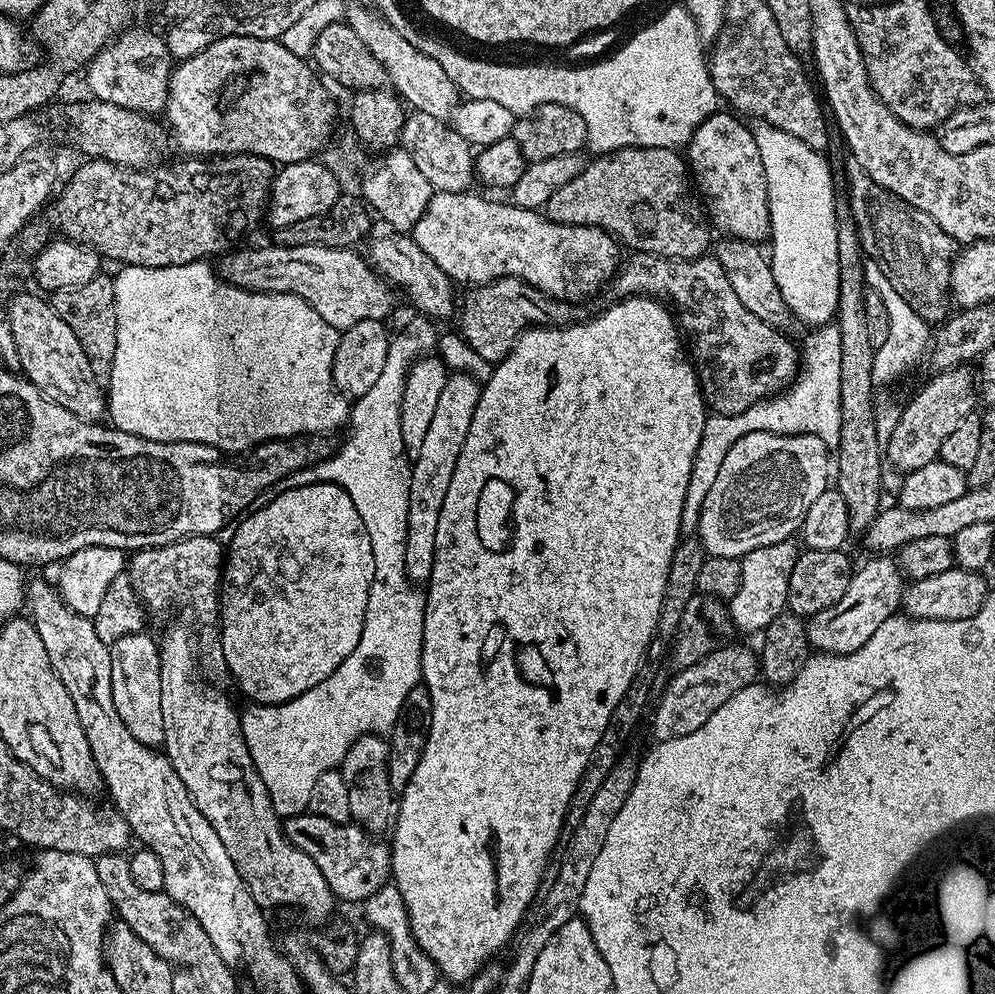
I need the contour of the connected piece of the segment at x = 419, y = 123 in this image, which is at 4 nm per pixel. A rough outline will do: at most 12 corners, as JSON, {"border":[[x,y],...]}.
{"border":[[415,111],[404,148],[433,189],[465,192],[476,176],[471,144]]}

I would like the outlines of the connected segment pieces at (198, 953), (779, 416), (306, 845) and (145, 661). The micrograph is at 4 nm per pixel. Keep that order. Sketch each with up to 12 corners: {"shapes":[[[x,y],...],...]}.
{"shapes":[[[97,855],[115,915],[184,970],[212,960],[206,930],[127,855]],[[788,396],[772,408],[712,414],[690,470],[684,511],[696,518],[738,438],[811,434],[839,446],[836,396]],[[309,810],[284,837],[333,897],[363,902],[392,875],[383,839]],[[147,631],[110,645],[114,709],[160,746],[160,652]]]}

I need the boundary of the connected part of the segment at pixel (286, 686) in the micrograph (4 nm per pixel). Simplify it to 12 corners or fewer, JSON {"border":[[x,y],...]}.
{"border":[[346,489],[235,525],[219,640],[284,704],[362,638],[376,559]]}

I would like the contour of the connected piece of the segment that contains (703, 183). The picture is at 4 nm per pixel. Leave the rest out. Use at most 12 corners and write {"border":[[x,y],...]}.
{"border":[[717,110],[686,145],[715,227],[760,242],[768,182],[753,129]]}

